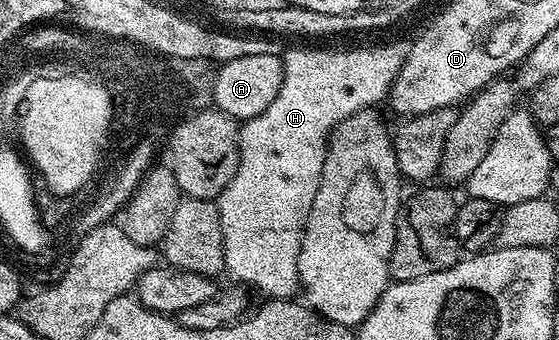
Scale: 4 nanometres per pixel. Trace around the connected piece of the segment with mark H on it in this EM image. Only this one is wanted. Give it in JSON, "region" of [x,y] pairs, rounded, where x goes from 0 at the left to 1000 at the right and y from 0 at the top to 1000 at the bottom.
{"region":[[[723,132],[719,138],[646,135],[640,147],[521,147],[517,141],[508,150],[510,209],[506,212],[506,235],[503,238],[499,271],[492,282],[492,294],[485,294],[485,306],[478,306],[478,318],[470,318],[470,329],[463,329],[463,341],[436,350],[435,368],[429,374],[426,500],[413,524],[411,538],[399,553],[395,571],[385,585],[388,621],[392,624],[392,659],[399,682],[401,803],[404,809],[411,806],[424,826],[419,832],[429,835],[447,856],[451,856],[449,850],[462,853],[463,862],[474,865],[467,871],[481,882],[492,876],[517,882],[530,868],[524,862],[533,862],[531,779],[535,776],[538,709],[542,706],[542,682],[549,659],[549,635],[556,624],[556,600],[564,588],[564,565],[571,565],[571,529],[578,518],[578,482],[581,479],[581,450],[589,432],[589,403],[596,397],[596,379],[614,353],[621,353],[635,329],[665,315],[669,306],[674,306],[667,300],[678,297],[680,288],[683,297],[694,279],[696,265],[703,253],[707,224],[717,209],[717,191],[725,185],[726,156],[728,147]]]}

